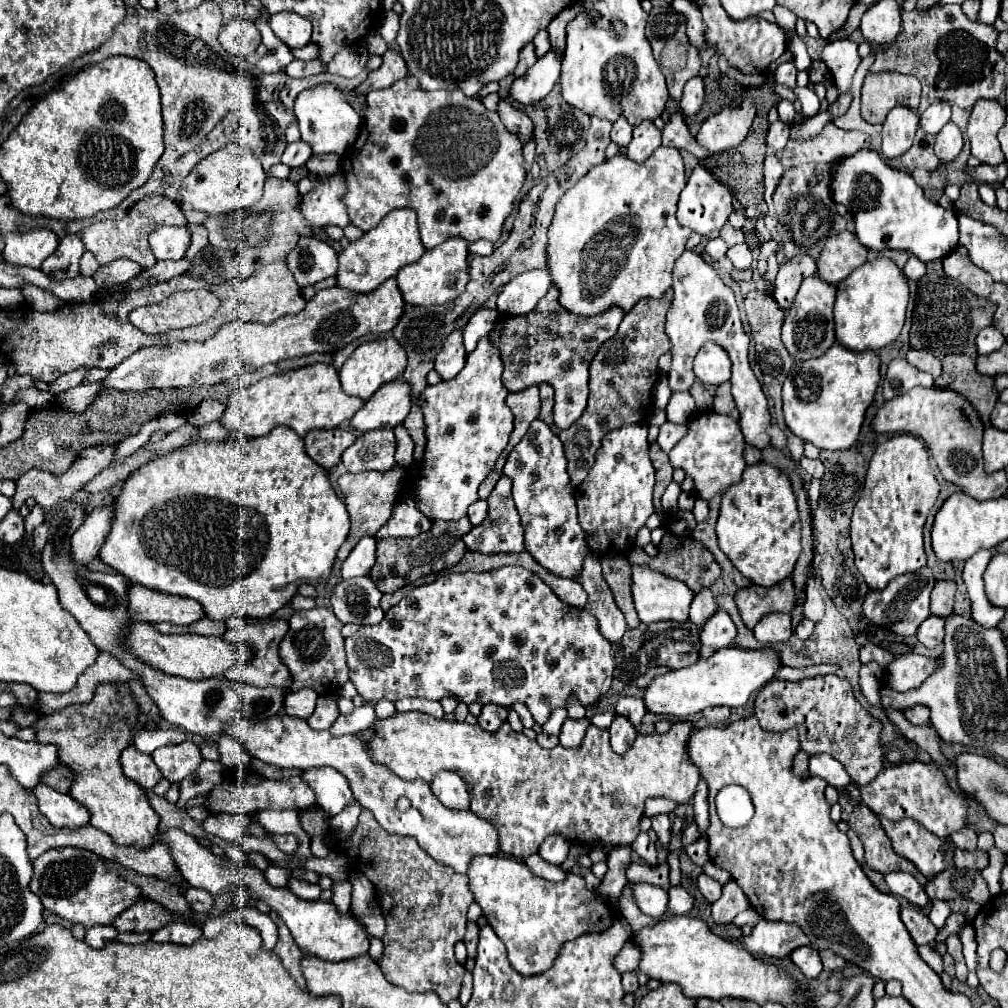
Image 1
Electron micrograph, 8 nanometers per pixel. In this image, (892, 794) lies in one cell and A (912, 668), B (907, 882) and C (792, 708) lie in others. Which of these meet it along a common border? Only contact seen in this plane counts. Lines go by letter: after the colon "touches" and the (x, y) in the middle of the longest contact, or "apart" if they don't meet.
A: apart
B: apart
C: touches (874, 779)

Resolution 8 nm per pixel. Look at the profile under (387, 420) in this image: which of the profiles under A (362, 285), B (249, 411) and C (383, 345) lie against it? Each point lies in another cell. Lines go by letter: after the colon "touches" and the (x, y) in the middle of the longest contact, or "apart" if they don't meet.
A: apart
B: touches (356, 411)
C: touches (380, 387)

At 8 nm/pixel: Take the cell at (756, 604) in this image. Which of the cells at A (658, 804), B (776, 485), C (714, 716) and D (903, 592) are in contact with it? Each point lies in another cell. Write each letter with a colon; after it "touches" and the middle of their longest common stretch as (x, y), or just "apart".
A: apart
B: touches (771, 586)
C: apart
D: apart

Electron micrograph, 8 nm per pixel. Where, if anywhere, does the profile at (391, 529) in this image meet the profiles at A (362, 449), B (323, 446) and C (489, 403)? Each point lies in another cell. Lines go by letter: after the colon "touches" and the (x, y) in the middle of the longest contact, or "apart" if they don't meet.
A: apart
B: apart
C: touches (416, 507)

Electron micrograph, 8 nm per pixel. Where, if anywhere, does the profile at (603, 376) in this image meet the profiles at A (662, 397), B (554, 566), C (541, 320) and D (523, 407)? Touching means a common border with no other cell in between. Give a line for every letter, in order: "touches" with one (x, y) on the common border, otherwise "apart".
A: touches (652, 391)
B: touches (560, 442)
C: touches (589, 379)
D: touches (539, 399)

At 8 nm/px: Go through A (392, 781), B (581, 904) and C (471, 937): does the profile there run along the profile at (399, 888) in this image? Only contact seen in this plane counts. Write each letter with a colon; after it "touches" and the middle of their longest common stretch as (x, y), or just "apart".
A: touches (416, 842)
B: touches (469, 887)
C: touches (465, 930)

